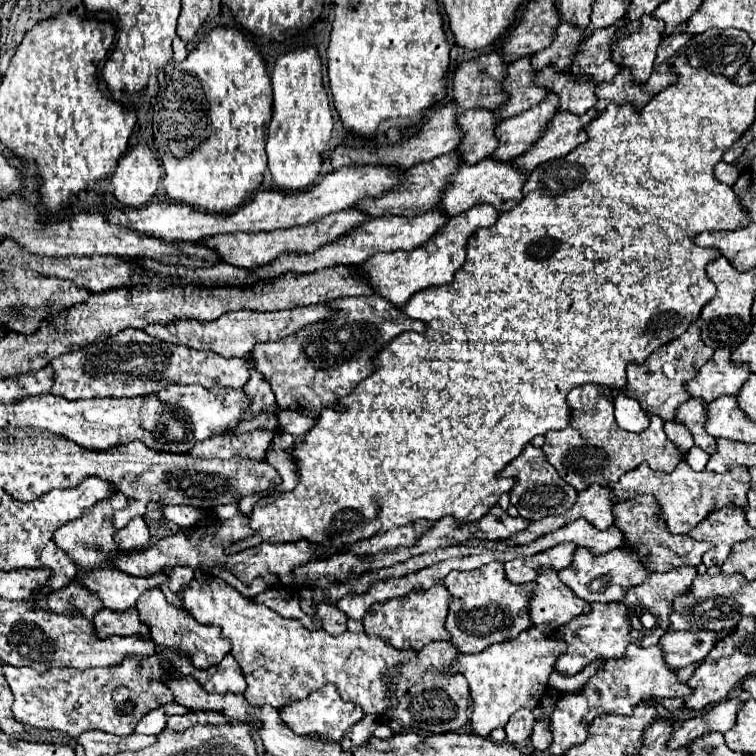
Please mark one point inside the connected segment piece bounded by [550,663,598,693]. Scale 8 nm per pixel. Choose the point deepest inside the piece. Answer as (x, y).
(563, 683)

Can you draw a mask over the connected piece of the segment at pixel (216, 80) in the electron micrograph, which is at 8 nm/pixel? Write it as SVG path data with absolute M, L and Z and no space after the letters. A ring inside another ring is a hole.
M214 27L180 63L170 63L154 105L154 147L164 163L166 193L208 213L228 213L246 203L267 169L266 127L272 119L272 83L260 51L234 27Z

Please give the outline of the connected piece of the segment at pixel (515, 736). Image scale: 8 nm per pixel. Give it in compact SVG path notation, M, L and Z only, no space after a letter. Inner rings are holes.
M520 709L516 711L516 715L510 717L510 721L506 723L506 739L510 743L518 743L524 745L526 739L532 735L532 725L534 725L534 715L530 709Z

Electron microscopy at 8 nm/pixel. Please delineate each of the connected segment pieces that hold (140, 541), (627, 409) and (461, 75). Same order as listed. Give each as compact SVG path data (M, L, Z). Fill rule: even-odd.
M132 519L124 529L116 533L116 545L122 551L138 551L150 545L150 533L144 519Z
M626 395L614 398L614 415L618 426L632 433L640 433L650 425L650 419L639 403Z
M486 53L476 59L462 63L452 77L458 115L468 109L492 109L500 105L500 95L496 95L496 83L504 79L506 65L500 53Z

